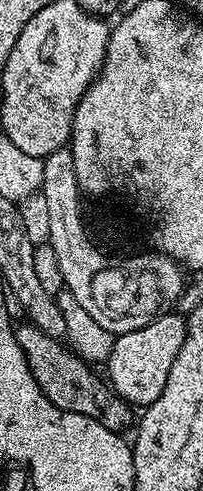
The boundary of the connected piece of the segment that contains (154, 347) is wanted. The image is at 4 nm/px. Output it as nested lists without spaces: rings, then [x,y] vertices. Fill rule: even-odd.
[[[178,312],[159,314],[136,332],[117,335],[112,344],[112,352],[104,363],[105,377],[119,398],[130,403],[134,408],[151,406],[164,392],[164,384],[170,379],[172,364],[186,339],[187,319]]]

